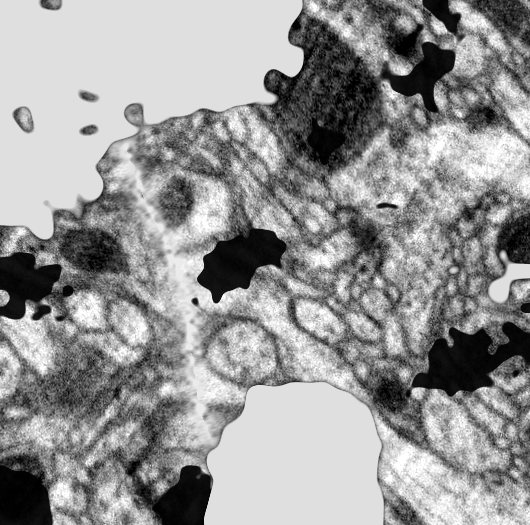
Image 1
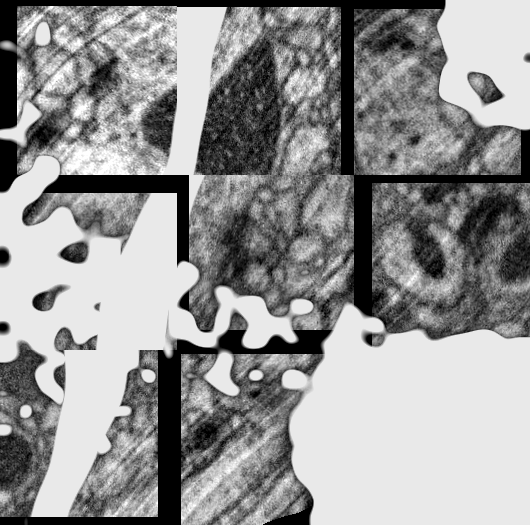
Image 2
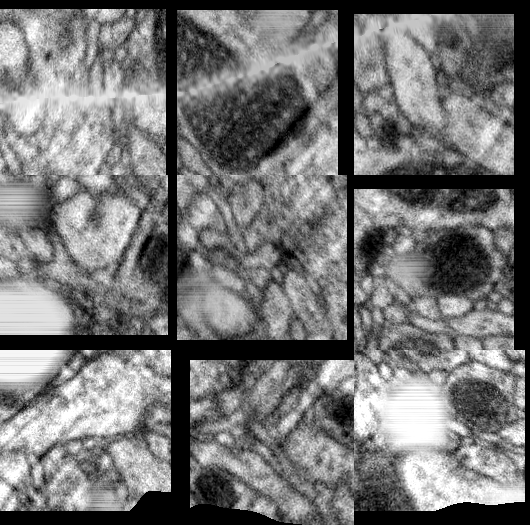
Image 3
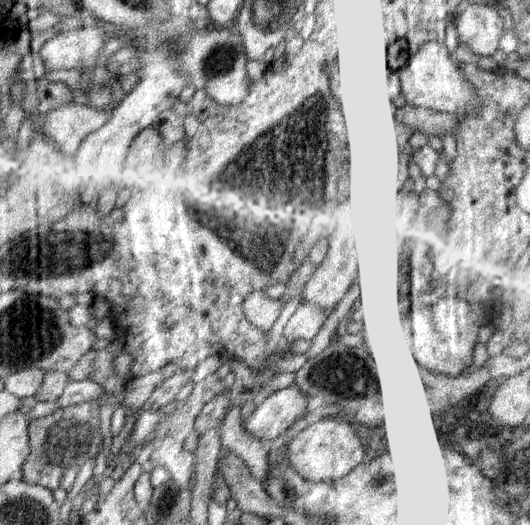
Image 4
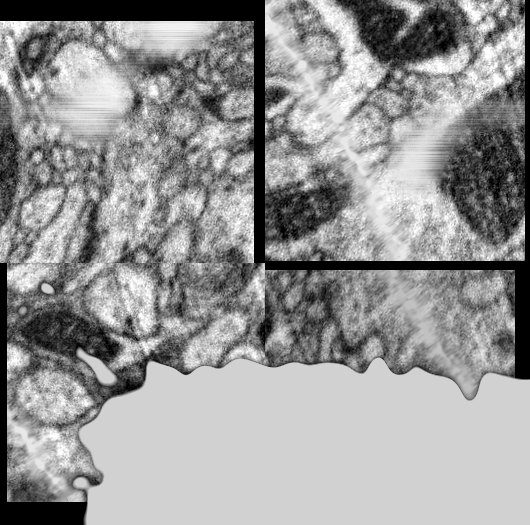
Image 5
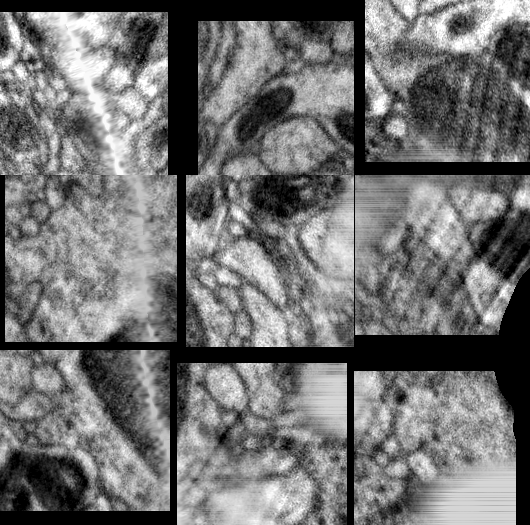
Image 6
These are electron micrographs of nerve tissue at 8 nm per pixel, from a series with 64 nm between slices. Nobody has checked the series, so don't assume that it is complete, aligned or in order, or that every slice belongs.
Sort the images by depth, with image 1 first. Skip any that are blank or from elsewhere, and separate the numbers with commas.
1, 2, 3, 4, 5, 6

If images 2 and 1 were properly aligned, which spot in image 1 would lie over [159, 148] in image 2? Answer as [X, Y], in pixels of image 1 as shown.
[383, 130]

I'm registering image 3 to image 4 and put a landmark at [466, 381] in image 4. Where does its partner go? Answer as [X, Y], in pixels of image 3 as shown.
[82, 285]

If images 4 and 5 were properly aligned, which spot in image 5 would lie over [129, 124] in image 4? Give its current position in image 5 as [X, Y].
[344, 103]

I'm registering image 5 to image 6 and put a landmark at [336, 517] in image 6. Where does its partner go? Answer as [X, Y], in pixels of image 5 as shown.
[161, 89]

